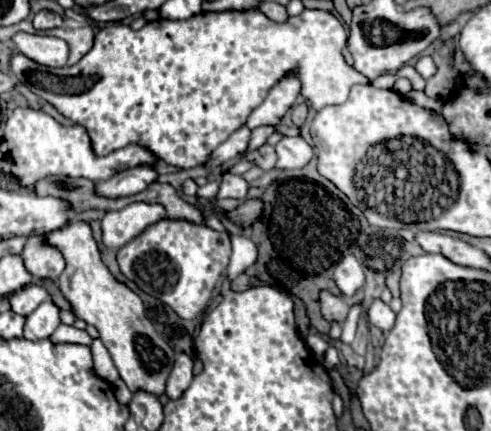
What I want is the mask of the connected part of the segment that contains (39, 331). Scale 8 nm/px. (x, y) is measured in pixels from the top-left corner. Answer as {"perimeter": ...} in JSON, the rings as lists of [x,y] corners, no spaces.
{"perimeter":[[[54,302],[40,304],[28,318],[24,326],[24,338],[26,340],[44,340],[50,338],[52,332],[60,326],[60,314],[58,306]]]}

